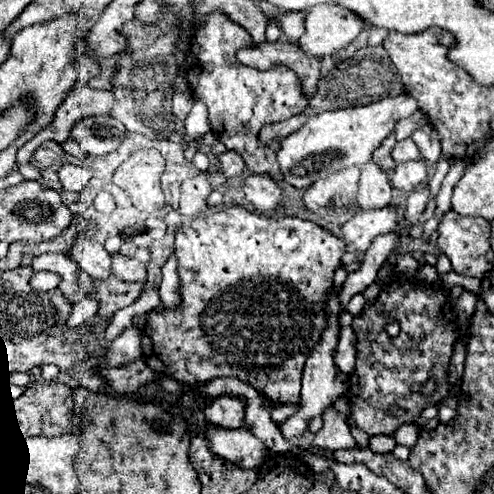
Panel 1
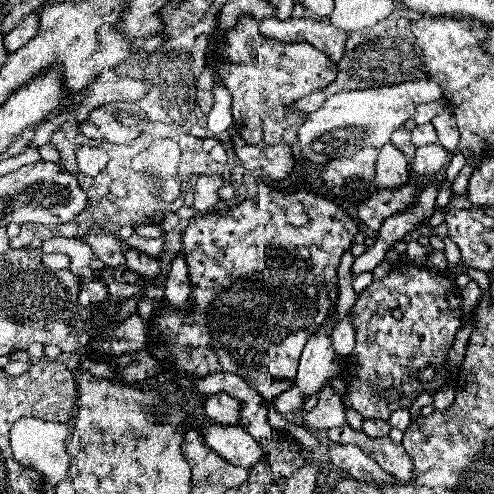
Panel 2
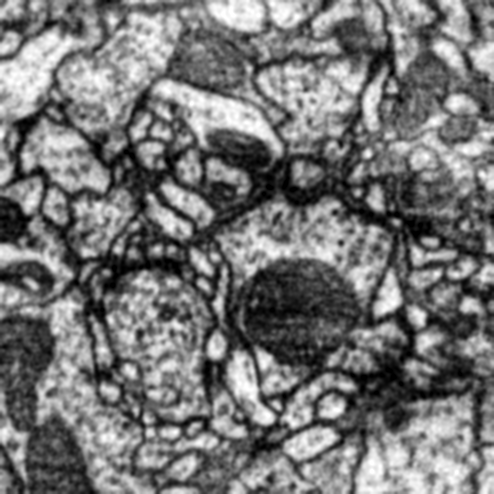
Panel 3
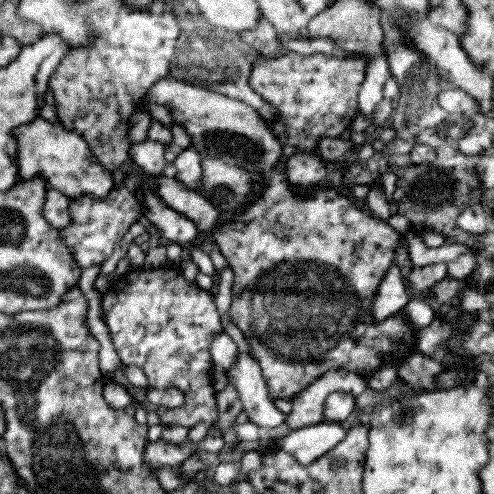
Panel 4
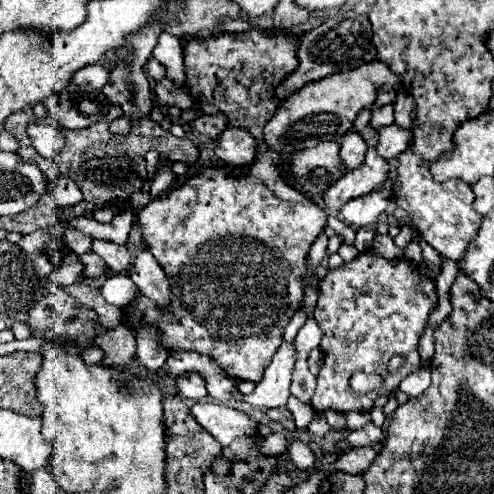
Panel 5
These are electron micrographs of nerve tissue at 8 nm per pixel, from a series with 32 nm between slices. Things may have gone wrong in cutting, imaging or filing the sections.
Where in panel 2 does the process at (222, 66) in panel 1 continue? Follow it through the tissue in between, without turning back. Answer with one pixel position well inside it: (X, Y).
(268, 76)

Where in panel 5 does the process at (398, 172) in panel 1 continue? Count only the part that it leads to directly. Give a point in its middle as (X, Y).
(394, 140)

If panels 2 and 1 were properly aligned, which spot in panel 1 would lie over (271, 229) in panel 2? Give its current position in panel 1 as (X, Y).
(261, 255)

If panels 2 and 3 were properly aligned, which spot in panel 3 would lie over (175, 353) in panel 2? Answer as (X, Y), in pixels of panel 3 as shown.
(385, 357)

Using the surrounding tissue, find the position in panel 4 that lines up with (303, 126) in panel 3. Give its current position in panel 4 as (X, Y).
(303, 125)

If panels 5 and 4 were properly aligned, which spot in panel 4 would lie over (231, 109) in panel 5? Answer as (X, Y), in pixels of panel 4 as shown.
(311, 130)

